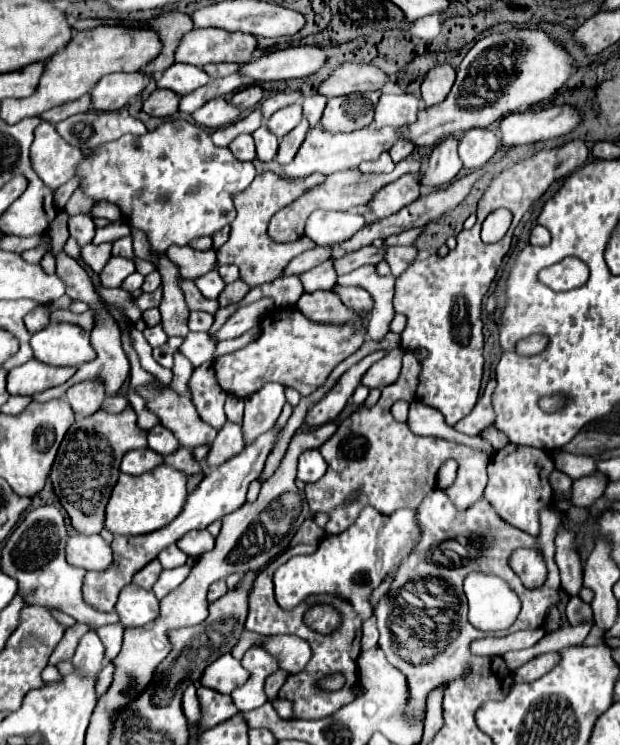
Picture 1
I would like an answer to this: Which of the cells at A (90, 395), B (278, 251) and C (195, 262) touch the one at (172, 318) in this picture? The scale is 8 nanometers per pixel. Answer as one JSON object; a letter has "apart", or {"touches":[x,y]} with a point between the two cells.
{"A":"apart","B":"apart","C":{"touches":[174,264]}}

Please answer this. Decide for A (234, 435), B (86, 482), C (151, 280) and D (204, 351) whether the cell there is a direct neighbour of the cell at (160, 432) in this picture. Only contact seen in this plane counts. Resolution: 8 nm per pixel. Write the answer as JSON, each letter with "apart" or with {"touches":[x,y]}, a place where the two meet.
{"A":"apart","B":{"touches":[147,439]},"C":"apart","D":"apart"}

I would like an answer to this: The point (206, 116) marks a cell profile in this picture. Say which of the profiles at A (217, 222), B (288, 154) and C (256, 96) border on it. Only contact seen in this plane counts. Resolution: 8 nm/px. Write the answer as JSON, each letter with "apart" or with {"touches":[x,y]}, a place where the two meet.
{"A":{"touches":[202,127]},"B":"apart","C":{"touches":[235,105]}}

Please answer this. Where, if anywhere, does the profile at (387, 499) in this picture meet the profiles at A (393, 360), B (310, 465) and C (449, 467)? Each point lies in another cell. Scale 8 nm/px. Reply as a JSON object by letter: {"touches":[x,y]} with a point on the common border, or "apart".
{"A":{"touches":[399,373]},"B":{"touches":[325,471]},"C":{"touches":[455,475]}}

